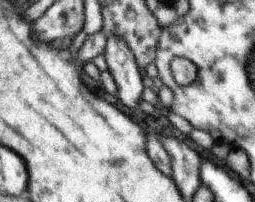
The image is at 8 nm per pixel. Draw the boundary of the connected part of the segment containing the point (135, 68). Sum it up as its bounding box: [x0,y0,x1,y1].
[104,35,143,109]

